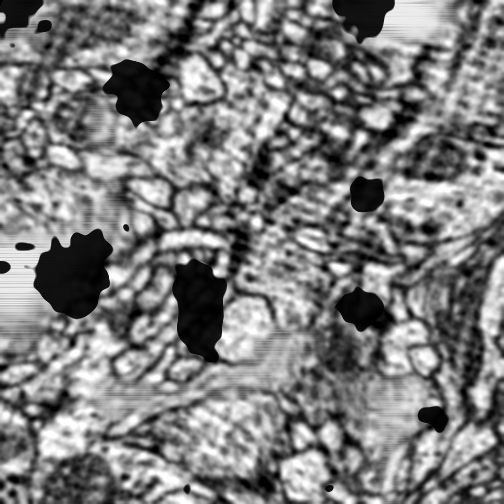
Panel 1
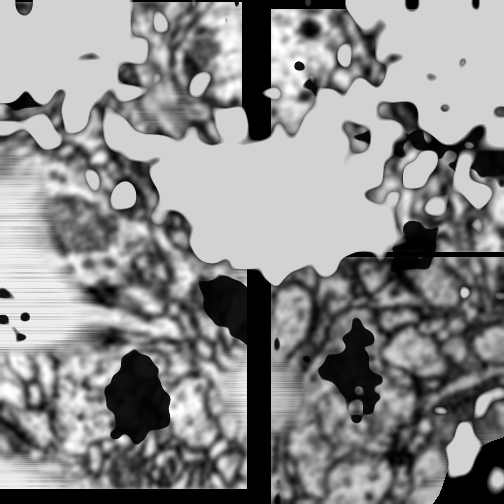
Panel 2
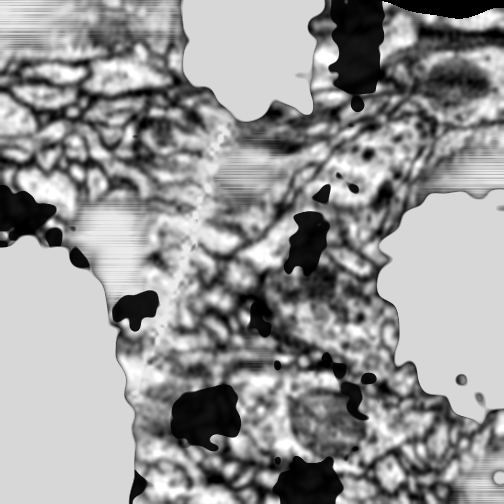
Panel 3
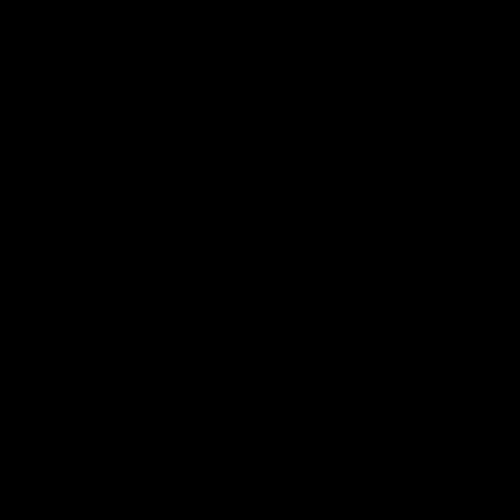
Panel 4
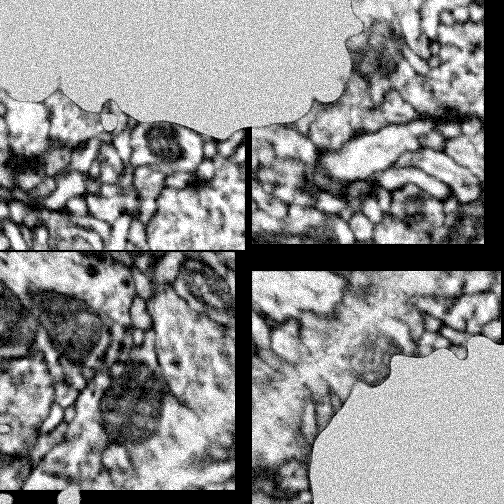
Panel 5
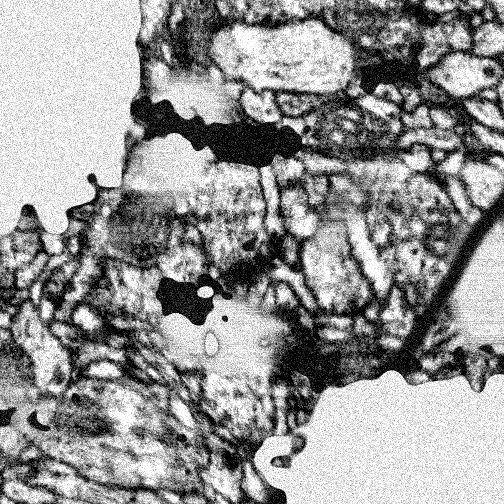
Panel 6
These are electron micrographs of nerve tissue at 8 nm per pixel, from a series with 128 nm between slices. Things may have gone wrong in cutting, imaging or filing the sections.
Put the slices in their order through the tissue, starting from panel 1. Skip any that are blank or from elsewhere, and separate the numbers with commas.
1, 2, 3, 5, 6

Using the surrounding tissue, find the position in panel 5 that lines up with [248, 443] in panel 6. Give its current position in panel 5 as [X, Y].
[456, 110]

